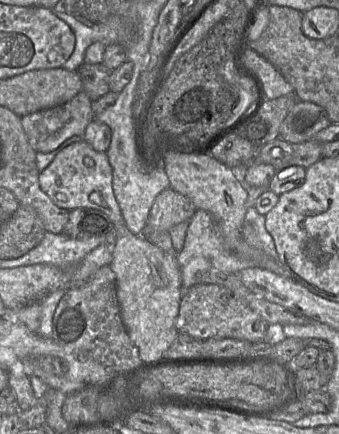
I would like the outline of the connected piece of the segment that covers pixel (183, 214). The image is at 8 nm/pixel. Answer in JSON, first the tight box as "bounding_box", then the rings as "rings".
{"bounding_box":[143,188,196,238],"rings":[[[167,188],[156,196],[143,235],[148,238],[151,232],[169,231],[173,226],[189,221],[195,211],[196,207],[188,197]]]}

